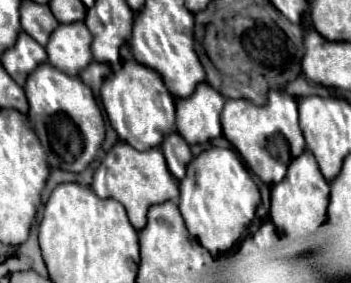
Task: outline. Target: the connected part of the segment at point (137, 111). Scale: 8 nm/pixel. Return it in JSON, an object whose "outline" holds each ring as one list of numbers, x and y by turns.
{"outline":[[128,60,122,68,104,80,100,98,112,128,118,132,120,140,128,142,136,150,150,150,162,144,162,140,174,132,174,98,168,94,160,74,152,68]]}

